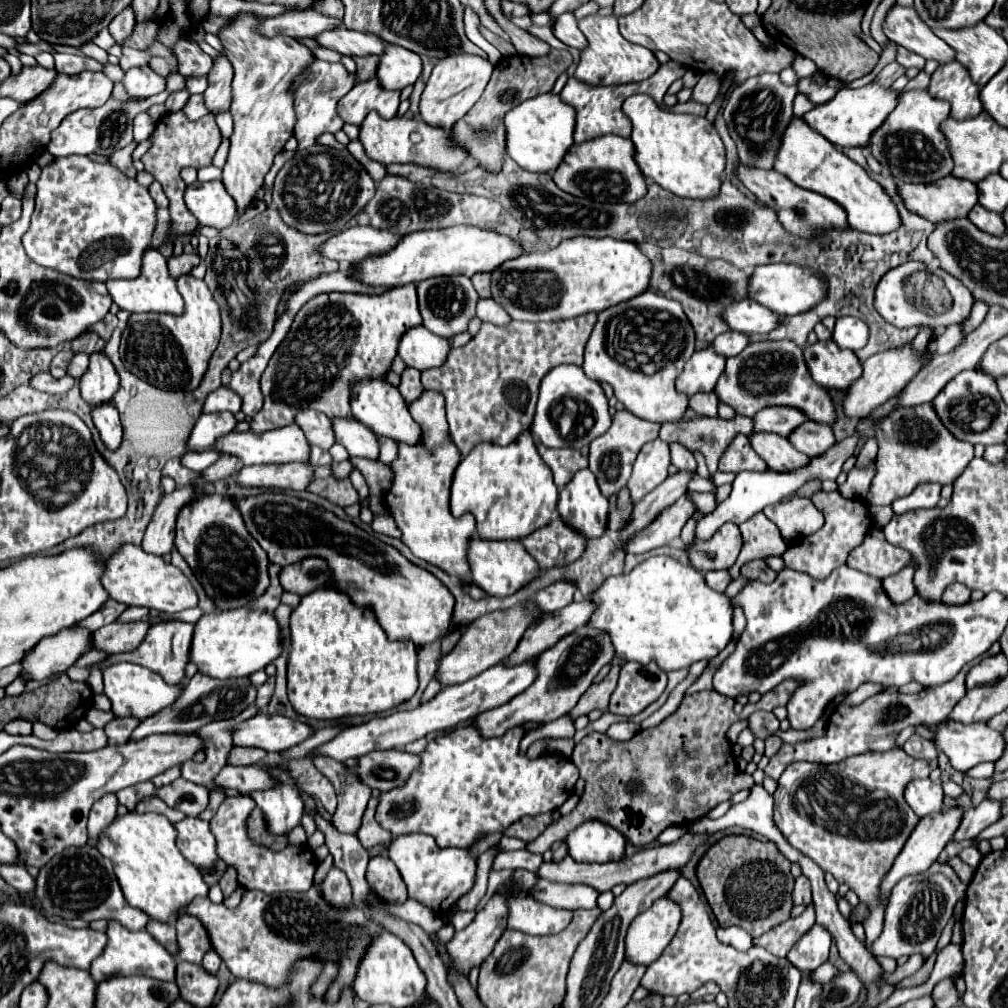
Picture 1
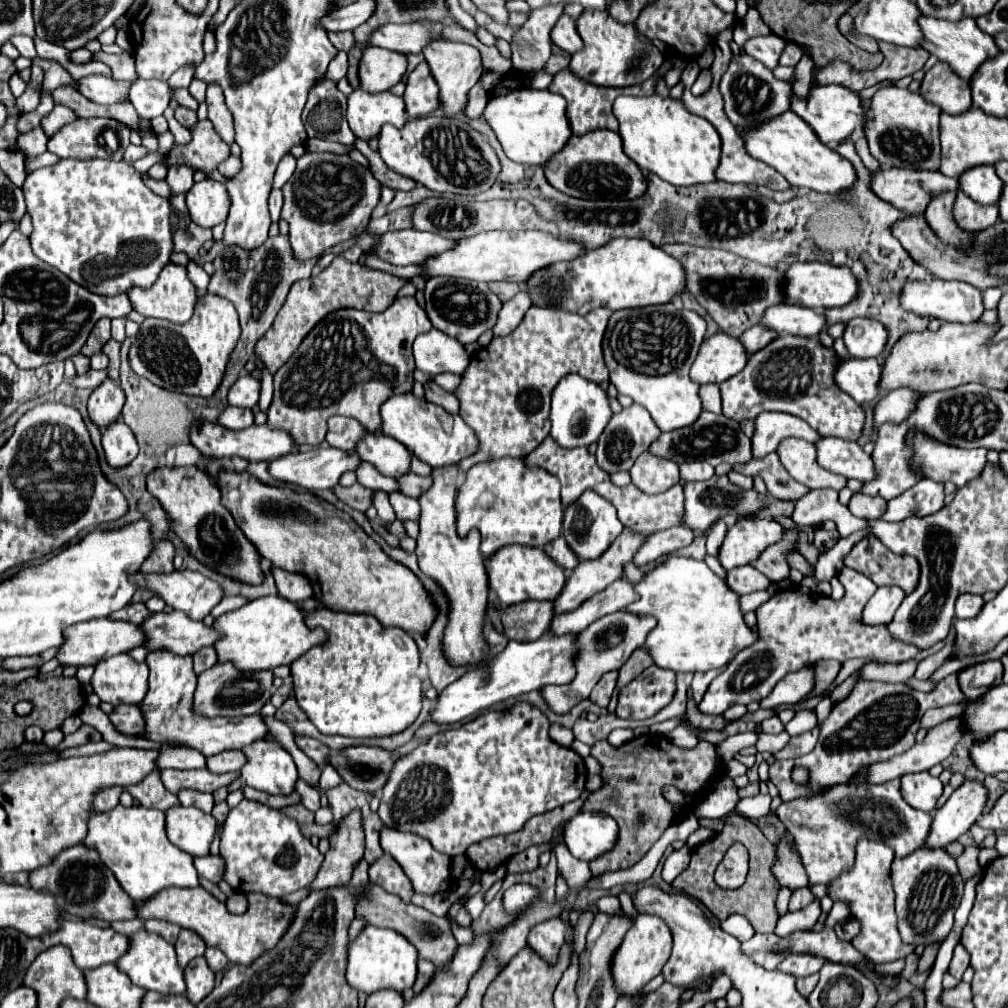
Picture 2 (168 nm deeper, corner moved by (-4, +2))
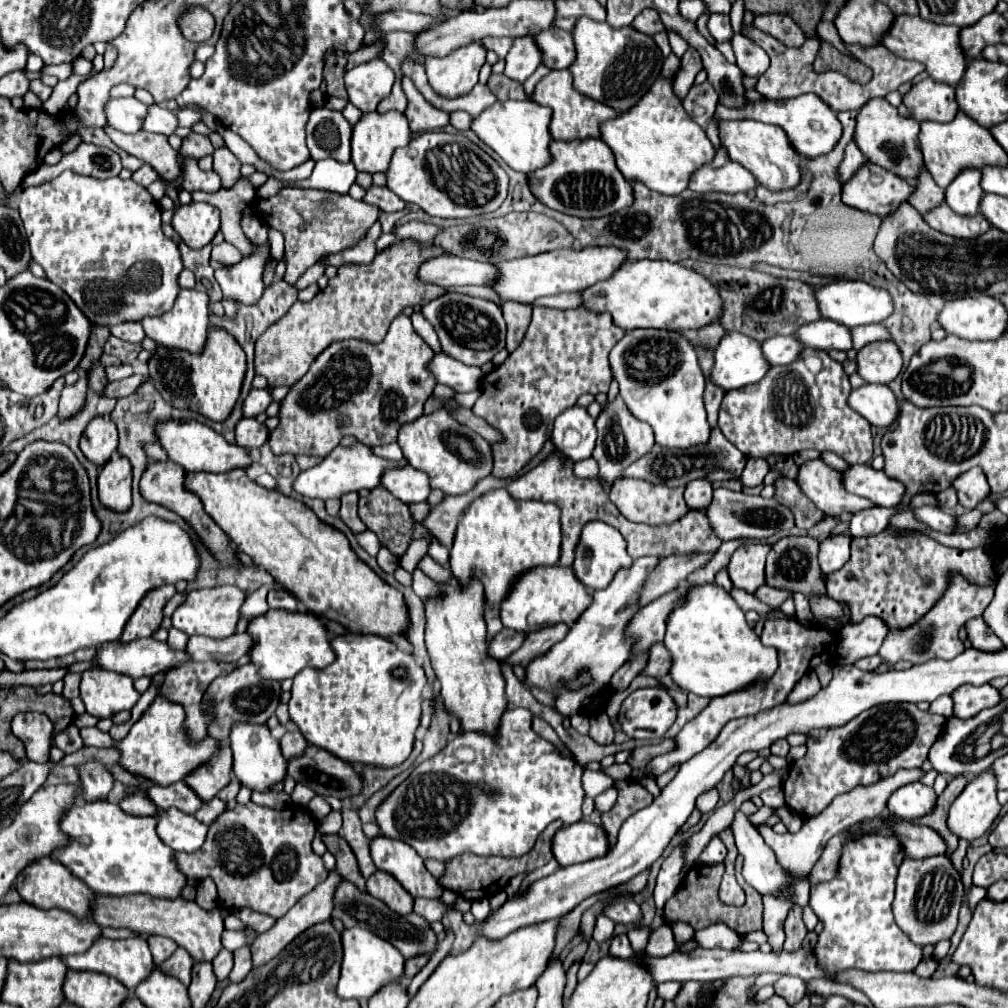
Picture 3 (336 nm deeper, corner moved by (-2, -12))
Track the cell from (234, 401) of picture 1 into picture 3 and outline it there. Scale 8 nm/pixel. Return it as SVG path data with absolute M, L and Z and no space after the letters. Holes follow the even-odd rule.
M251 390L247 398L243 400L243 416L257 416L265 412L265 408L271 404L271 394L269 390Z

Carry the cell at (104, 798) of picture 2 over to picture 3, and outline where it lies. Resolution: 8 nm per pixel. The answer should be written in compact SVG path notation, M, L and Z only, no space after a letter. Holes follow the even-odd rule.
M83 764L79 766L79 776L83 784L83 800L97 802L107 800L107 794L113 788L113 776L103 764Z

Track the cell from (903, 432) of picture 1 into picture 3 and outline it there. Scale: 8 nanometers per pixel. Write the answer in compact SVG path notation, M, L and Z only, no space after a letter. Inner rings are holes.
M975 466L975 468L963 472L961 476L957 476L951 486L957 490L959 504L965 510L973 510L977 506L977 502L985 494L989 494L989 484L987 484L985 472L979 466Z

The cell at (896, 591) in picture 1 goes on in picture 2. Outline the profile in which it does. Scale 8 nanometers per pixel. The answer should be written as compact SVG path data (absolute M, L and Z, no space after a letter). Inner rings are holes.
M883 586L877 588L877 592L871 596L871 600L867 602L861 620L867 626L877 626L877 624L889 624L893 620L895 610L899 608L899 604L903 602L905 592L897 586Z

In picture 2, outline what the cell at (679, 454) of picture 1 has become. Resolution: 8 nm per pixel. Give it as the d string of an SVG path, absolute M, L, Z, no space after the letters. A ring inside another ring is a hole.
M685 462L679 466L681 468L681 478L685 482L697 482L697 480L709 480L715 470L707 462Z

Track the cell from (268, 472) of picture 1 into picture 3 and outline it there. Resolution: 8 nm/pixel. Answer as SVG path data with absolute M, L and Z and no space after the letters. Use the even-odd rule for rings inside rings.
M357 444L355 448L335 448L327 458L323 458L317 466L303 470L295 480L293 480L293 490L301 496L307 498L321 498L321 500L329 500L329 498L341 498L347 492L357 492L361 488L375 488L381 482L381 476L387 468L405 464L403 462L389 462L383 458L377 458L367 446Z

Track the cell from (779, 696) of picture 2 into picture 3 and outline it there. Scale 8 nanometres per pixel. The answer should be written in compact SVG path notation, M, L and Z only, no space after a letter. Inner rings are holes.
M815 672L811 674L805 674L797 684L795 688L791 690L791 694L787 696L787 702L789 704L795 704L795 702L803 702L803 700L809 700L813 694L817 694L821 690L821 684L819 684L819 678Z

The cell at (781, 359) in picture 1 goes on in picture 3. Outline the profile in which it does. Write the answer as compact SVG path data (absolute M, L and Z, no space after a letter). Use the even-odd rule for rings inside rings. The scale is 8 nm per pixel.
M805 348L799 358L787 366L773 366L761 382L757 382L751 392L727 392L719 410L719 428L729 442L733 442L749 458L765 458L769 454L791 456L805 448L815 448L819 452L835 452L849 464L865 464L873 456L873 438L869 422L853 412L847 404L851 384L843 366L829 358L825 350Z

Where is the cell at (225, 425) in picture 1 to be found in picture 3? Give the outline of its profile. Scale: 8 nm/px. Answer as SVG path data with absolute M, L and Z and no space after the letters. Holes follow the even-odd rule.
M241 418L235 426L235 442L245 448L259 448L267 442L267 428L259 424L255 418Z

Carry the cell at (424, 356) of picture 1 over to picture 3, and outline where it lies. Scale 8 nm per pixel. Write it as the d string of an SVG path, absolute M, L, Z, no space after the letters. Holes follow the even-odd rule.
M437 352L427 364L427 370L435 376L437 384L445 384L455 392L471 392L479 386L479 380L483 378L481 368L467 366L447 356L445 352Z

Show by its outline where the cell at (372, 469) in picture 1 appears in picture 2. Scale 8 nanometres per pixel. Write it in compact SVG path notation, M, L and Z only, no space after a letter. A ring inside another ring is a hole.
M409 472L409 474L401 476L399 484L401 484L401 490L403 490L407 496L411 496L411 498L419 498L419 496L423 494L423 490L429 490L431 478L421 478L421 476Z

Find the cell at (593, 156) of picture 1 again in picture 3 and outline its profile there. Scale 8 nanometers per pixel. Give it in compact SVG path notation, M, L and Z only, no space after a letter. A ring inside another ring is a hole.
M599 138L571 140L571 142L553 142L551 144L553 160L541 170L529 174L531 192L537 200L547 204L553 210L571 214L577 218L601 218L615 214L623 208L629 208L635 202L631 184L623 178L615 164L611 148Z

